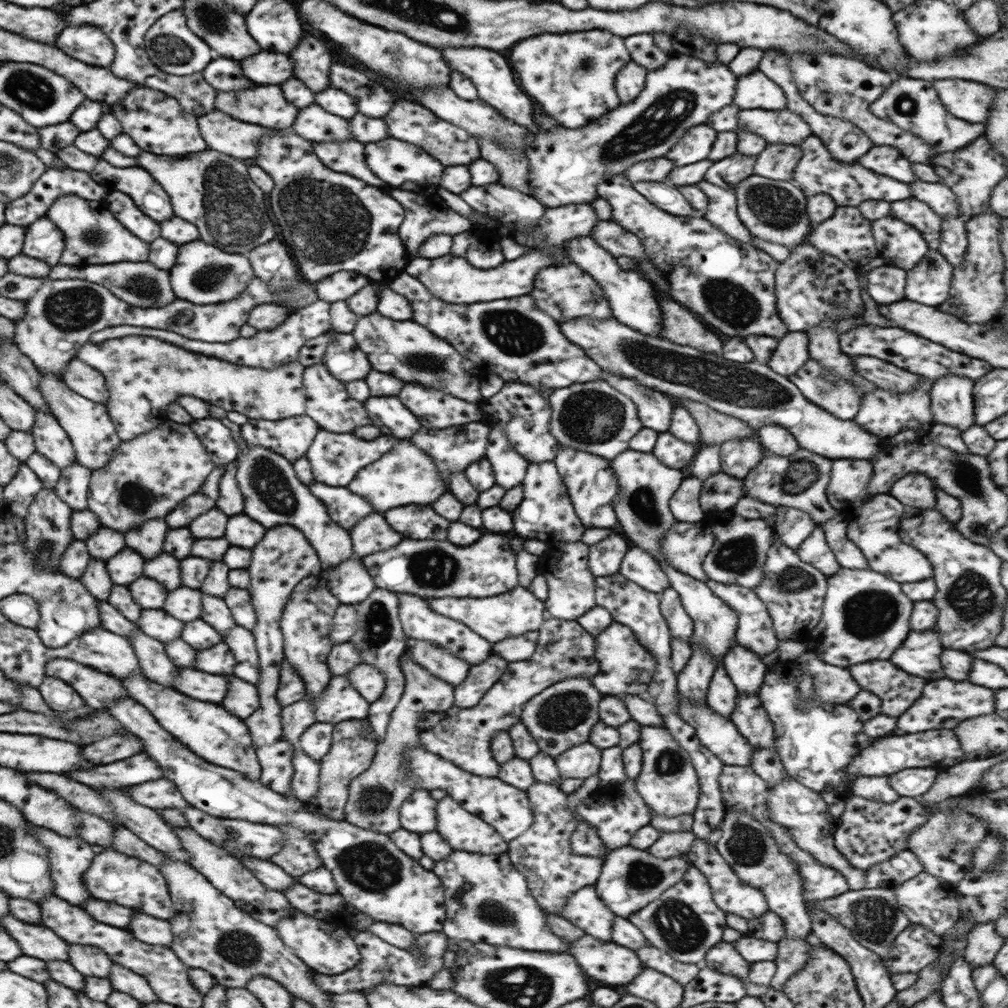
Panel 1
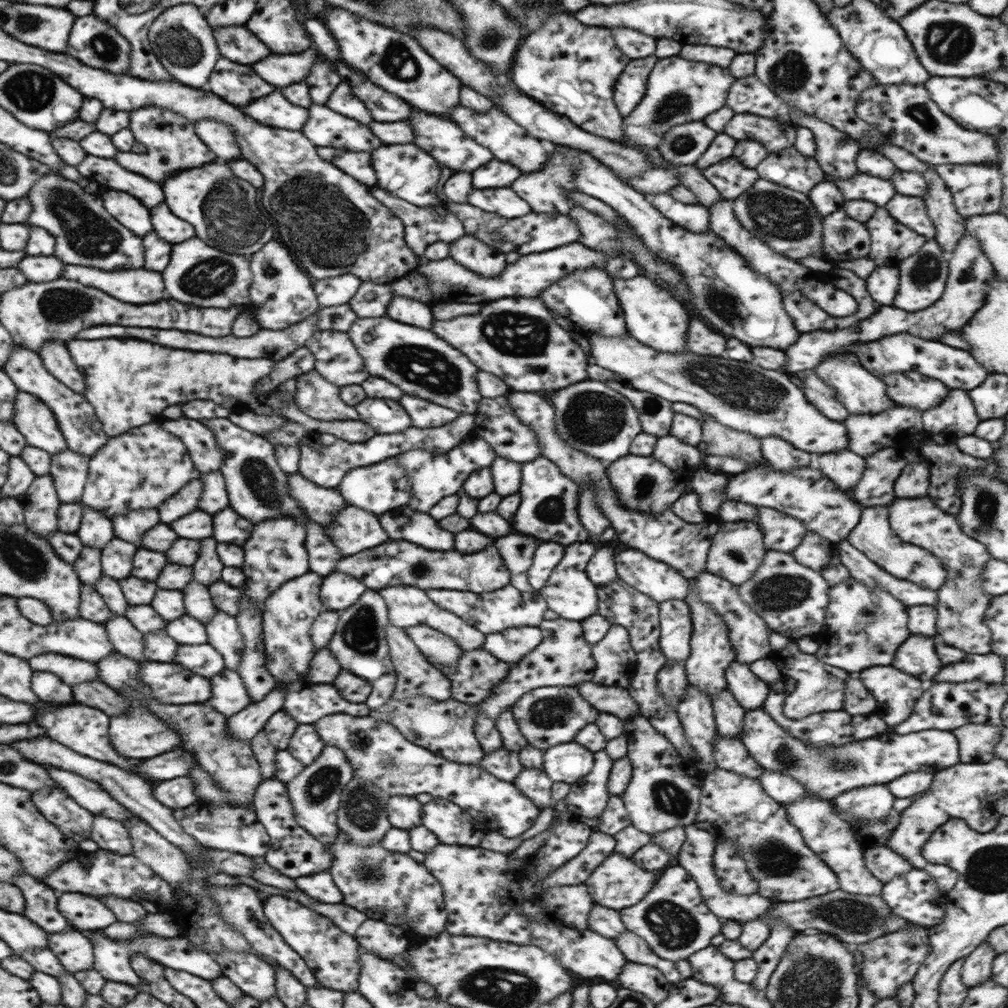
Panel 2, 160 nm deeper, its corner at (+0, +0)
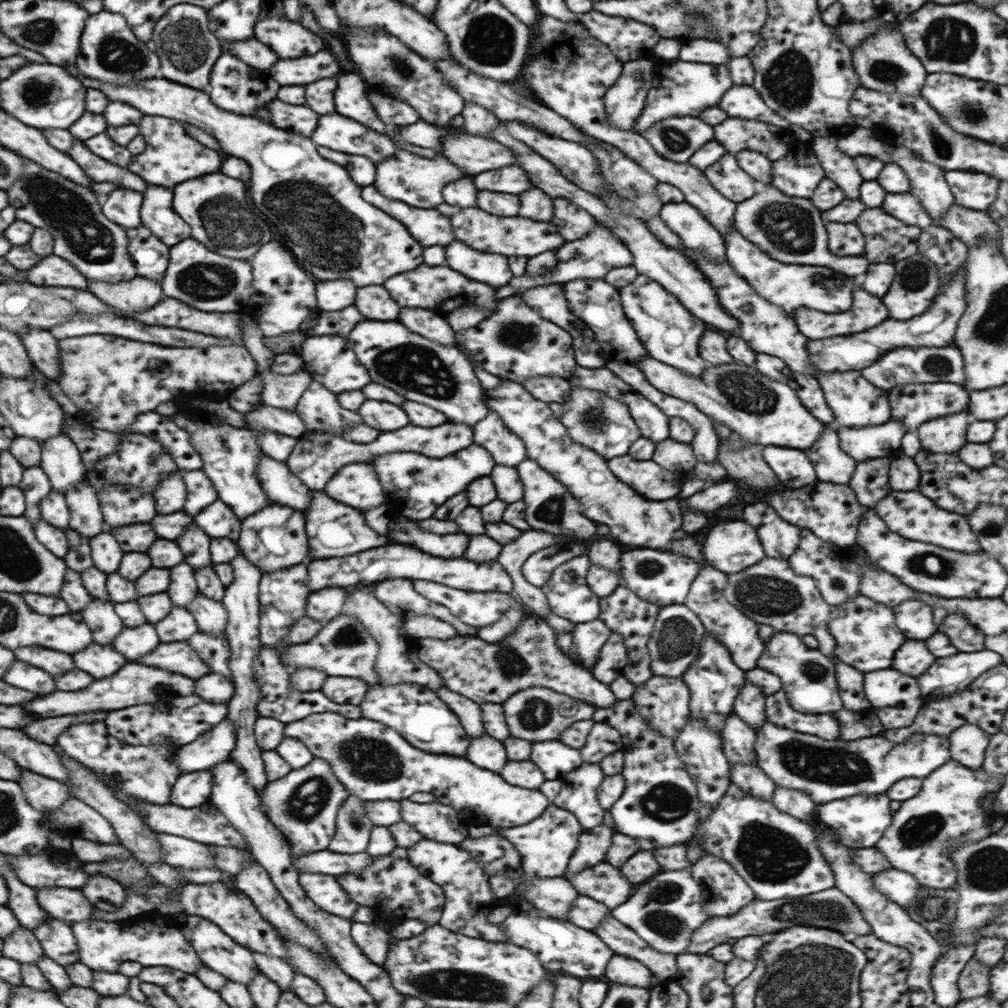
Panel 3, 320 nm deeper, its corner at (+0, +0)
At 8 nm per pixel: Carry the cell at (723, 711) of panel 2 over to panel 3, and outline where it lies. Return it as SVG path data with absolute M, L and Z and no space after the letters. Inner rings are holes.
M736 713L725 720L721 738L723 753L729 763L757 765L755 755L756 731L750 728Z

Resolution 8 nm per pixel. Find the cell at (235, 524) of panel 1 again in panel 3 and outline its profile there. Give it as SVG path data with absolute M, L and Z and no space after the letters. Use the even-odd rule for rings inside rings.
M219 499L193 518L196 525L210 538L226 538L234 542L240 538L241 519Z

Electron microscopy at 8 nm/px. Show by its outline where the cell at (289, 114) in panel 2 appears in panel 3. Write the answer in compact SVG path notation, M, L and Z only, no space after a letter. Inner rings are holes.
M270 102L270 122L276 128L292 130L302 136L312 136L318 126L318 114L308 106L290 106L286 102Z

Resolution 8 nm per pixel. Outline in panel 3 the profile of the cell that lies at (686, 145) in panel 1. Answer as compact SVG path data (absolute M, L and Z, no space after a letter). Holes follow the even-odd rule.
M691 116L665 118L639 134L660 156L678 163L688 163L696 150L714 138L712 126Z

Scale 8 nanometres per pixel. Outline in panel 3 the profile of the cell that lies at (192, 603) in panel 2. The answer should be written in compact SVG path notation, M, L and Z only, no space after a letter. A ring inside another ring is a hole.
M185 561L172 566L169 570L170 584L165 593L174 605L186 609L188 605L191 605L191 600L196 596L196 593L200 593L193 575L195 570Z

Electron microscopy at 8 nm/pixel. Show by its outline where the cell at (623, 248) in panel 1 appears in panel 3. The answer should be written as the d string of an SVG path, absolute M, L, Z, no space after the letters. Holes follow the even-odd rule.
M565 198L552 199L554 214L550 222L557 226L566 241L580 240L583 236L591 234L596 220L587 210Z

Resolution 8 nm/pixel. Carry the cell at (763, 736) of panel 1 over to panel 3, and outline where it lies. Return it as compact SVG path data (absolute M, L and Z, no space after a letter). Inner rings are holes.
M766 721L762 726L754 728L756 731L755 755L757 766L767 774L777 786L800 790L816 802L832 802L857 794L882 794L891 788L900 778L926 778L930 772L940 768L950 760L950 743L945 736L928 736L928 734L914 734L908 742L894 746L890 740L882 736L856 739L856 742L846 742L844 739L835 741L824 740L823 738L802 734L795 730L782 728Z

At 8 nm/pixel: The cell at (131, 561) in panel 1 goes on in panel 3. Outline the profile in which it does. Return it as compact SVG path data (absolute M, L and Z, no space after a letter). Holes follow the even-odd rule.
M105 530L102 534L89 539L89 543L94 567L106 574L117 573L118 566L126 554L120 549L117 540Z

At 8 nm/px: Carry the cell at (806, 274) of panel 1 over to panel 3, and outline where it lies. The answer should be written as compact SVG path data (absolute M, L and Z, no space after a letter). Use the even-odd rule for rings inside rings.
M858 275L853 277L854 284L854 304L852 310L842 312L842 314L826 314L821 311L812 311L804 306L797 308L792 314L796 321L798 330L810 338L810 340L820 340L820 338L828 338L828 336L842 336L842 334L854 334L858 330L868 330L872 326L878 326L880 322L884 322L888 318L888 310L886 306L880 302L880 298L874 298L872 294L868 294L866 290L862 290L863 277Z

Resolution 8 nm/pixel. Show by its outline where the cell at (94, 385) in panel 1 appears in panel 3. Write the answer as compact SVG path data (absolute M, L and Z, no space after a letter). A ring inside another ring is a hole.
M25 326L23 332L18 331L17 335L26 347L35 368L49 379L58 380L61 373L58 338L54 338L49 330L30 329L28 326Z

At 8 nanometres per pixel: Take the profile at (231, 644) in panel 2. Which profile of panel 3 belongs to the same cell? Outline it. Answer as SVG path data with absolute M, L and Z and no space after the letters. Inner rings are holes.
M196 593L187 609L194 616L200 632L210 634L210 636L218 636L218 638L226 636L227 610L220 601L212 600L202 593Z

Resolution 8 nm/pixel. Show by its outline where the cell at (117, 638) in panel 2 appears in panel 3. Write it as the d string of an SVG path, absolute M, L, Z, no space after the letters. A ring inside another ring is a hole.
M94 598L79 613L90 627L94 642L101 645L111 646L125 628L110 601Z

